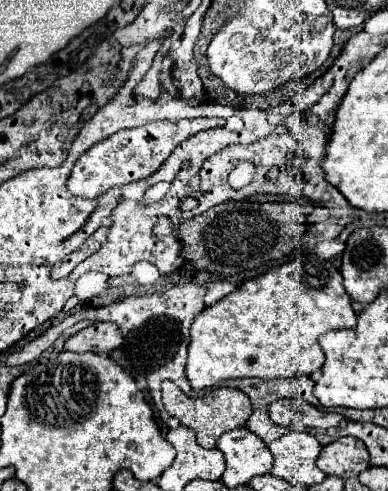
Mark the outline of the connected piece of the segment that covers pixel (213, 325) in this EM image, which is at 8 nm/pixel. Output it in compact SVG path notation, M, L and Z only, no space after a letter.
M302 254L254 280L244 282L232 294L208 306L194 318L190 326L186 376L194 390L204 390L230 378L274 380L302 374L310 376L324 364L324 352L318 344L318 336L328 330L346 330L354 326L356 314L352 310L352 300L342 286L342 274L316 254Z

